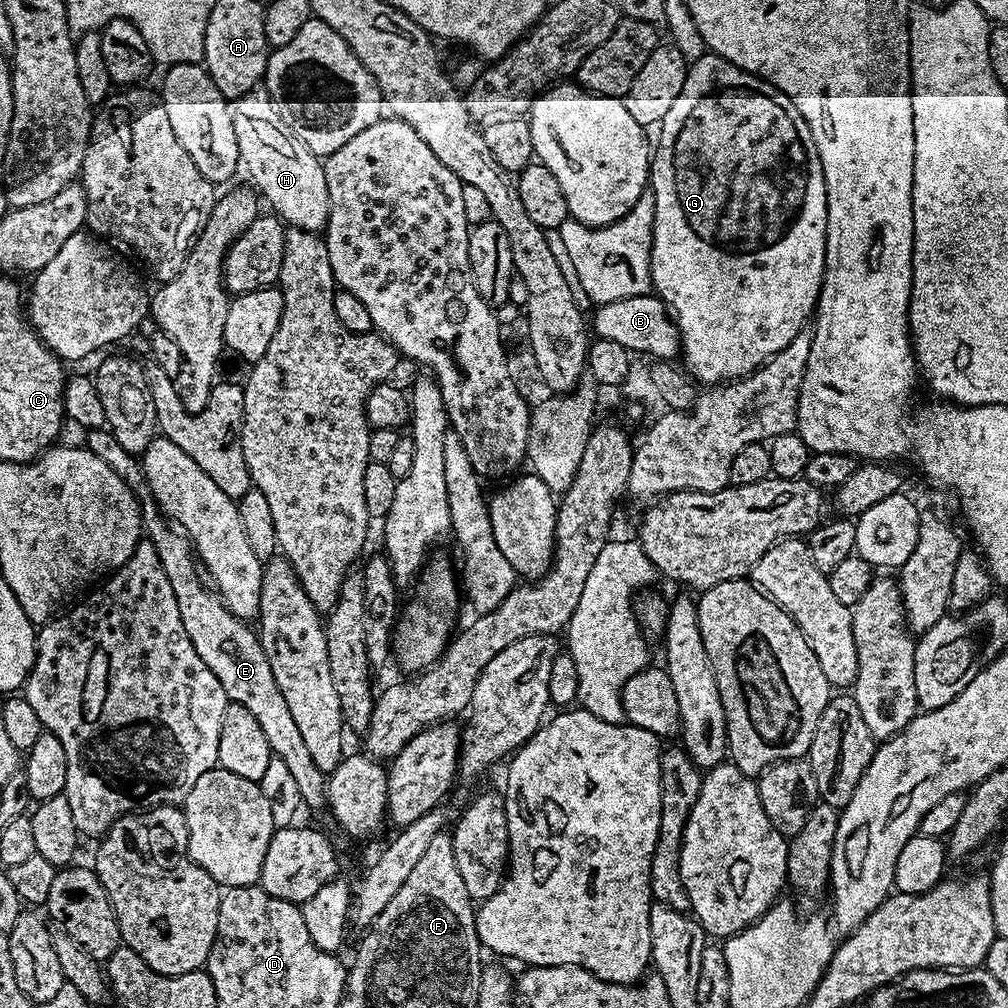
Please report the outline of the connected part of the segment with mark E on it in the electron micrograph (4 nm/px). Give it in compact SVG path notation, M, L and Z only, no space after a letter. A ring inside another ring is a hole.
M107 427L89 428L88 443L86 445L122 482L128 484L128 489L136 495L140 505L140 515L142 517L142 532L148 541L158 550L158 560L162 562L162 568L166 570L166 578L170 578L170 587L174 589L174 598L178 602L178 614L182 614L182 626L186 634L190 634L190 642L194 642L194 650L206 666L210 666L210 674L222 682L222 690L226 690L229 701L238 706L246 706L254 718L258 718L258 726L262 726L262 732L266 734L266 742L270 742L273 757L282 762L290 769L290 774L294 777L294 782L298 786L303 807L320 808L325 807L328 800L328 789L326 787L326 773L318 770L314 766L314 758L310 758L310 750L306 747L306 742L302 738L302 733L298 731L298 725L294 722L294 717L290 714L290 709L286 707L286 698L282 698L282 690L278 690L278 682L274 682L274 670L270 670L270 658L266 658L266 650L262 650L262 642L259 635L254 631L253 625L246 620L240 620L224 605L224 599L220 597L219 592L206 579L202 571L202 565L197 557L196 549L192 547L191 538L186 535L177 525L173 524L160 507L156 505L156 499L152 497L150 486L144 480L144 469L141 461L133 453L122 450L122 445L118 443L118 438L109 432Z

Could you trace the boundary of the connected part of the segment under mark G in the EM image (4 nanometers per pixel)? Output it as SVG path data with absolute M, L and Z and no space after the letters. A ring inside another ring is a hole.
M706 54L702 58L691 61L686 74L686 82L682 82L682 94L678 94L678 98L674 98L674 106L670 106L670 110L666 110L666 118L660 121L658 131L660 131L660 137L654 140L654 151L650 156L650 188L651 191L656 193L656 217L654 218L654 234L652 235L652 286L655 295L669 305L674 313L676 326L680 330L682 364L688 375L692 377L693 381L699 382L701 385L704 383L704 386L719 386L738 380L742 376L750 375L770 358L774 358L774 354L786 350L786 346L790 346L790 342L794 342L798 333L805 331L807 324L804 323L807 320L809 323L810 317L816 311L816 299L820 297L820 287L824 281L824 259L826 258L826 182L822 174L822 162L818 158L818 150L814 146L810 126L802 118L796 104L790 102L790 98L786 94L782 94L768 81L761 80L760 77L752 75L751 72L743 72L738 66L734 66L730 61L715 54Z

